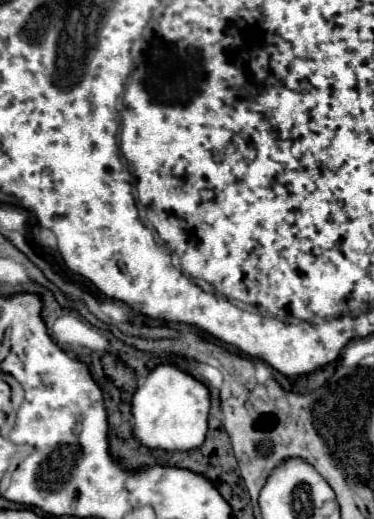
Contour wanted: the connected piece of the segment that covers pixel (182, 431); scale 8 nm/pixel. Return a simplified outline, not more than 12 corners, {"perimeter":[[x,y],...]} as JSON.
{"perimeter":[[158,365],[132,397],[132,435],[190,451],[208,431],[208,389]]}

